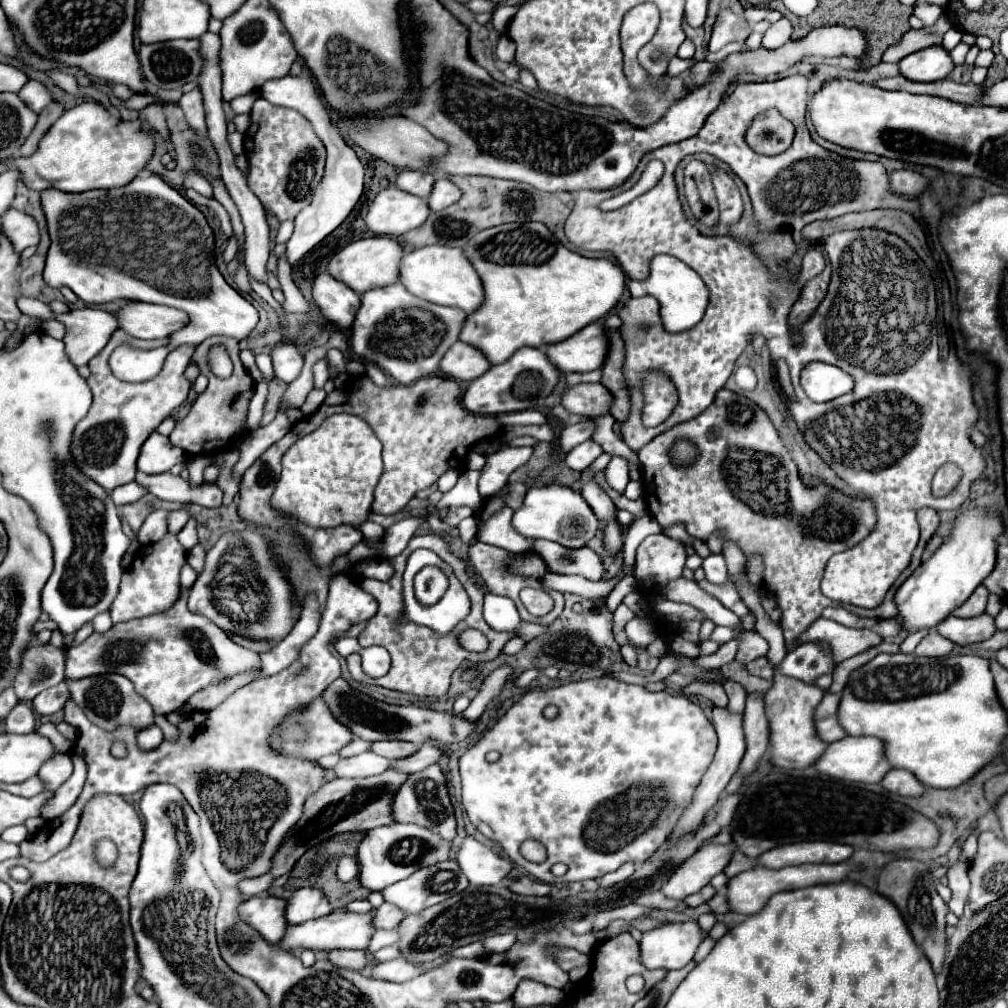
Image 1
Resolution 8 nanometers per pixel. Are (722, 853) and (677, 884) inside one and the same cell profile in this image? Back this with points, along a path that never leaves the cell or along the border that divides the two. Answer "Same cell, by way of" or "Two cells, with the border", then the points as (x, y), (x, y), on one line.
Same cell, by way of (698, 863)

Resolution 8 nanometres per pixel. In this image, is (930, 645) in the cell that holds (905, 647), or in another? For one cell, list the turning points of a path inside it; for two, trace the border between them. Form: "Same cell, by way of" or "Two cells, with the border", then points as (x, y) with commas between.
Two cells, with the border (913, 654), (913, 652), (916, 650), (916, 647), (918, 646), (918, 643), (920, 643), (920, 641), (922, 641), (922, 639), (929, 633), (929, 630)

